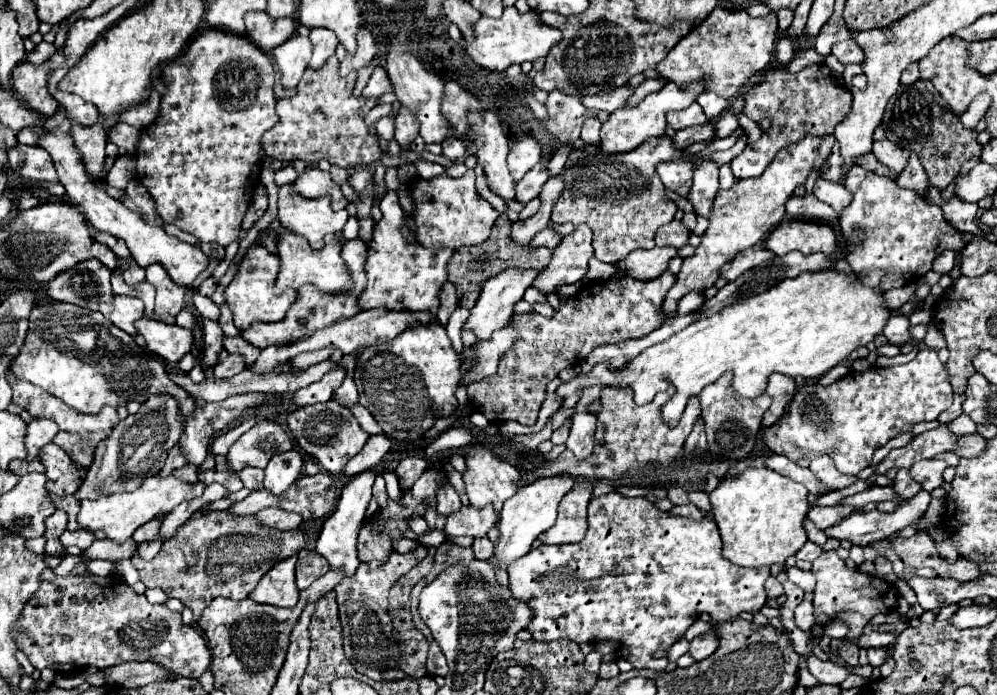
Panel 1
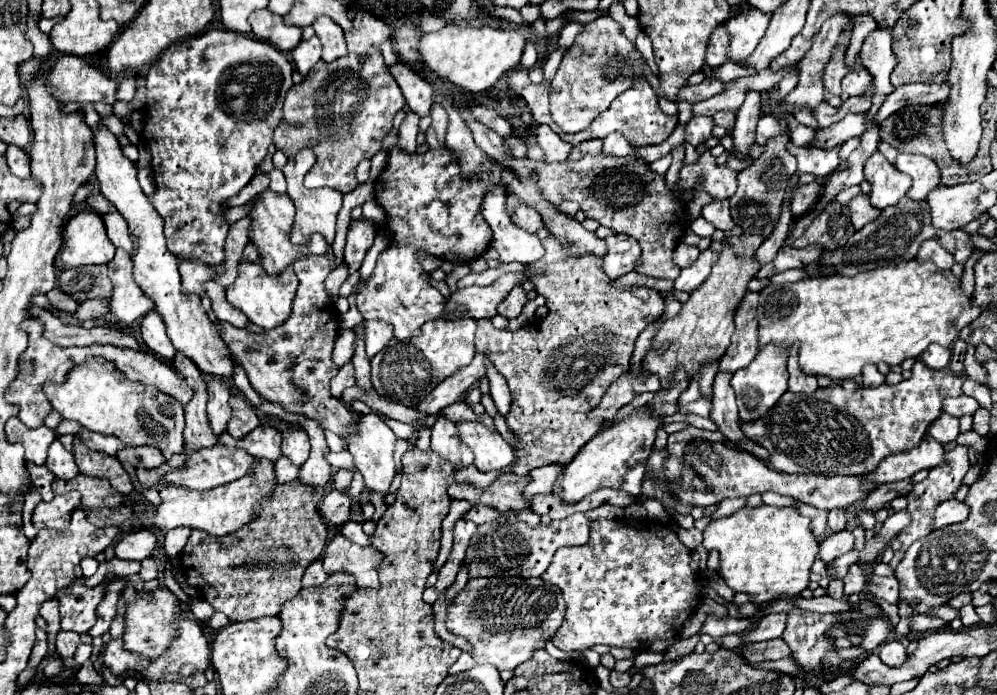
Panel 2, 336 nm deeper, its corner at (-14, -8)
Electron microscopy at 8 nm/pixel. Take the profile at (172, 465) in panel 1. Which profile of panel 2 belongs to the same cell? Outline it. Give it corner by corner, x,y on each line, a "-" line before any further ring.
262,424
256,430
252,430
248,436
236,440
228,432
224,432
218,438
218,444
228,446
228,448
242,448
248,454
256,458
266,458
266,460
278,460
280,458
280,430
276,430
270,424

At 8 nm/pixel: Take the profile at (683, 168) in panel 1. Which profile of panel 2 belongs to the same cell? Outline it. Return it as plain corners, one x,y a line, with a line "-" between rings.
712,200
702,208
702,216
714,224
718,230
730,232
734,228
734,222
730,218
730,204
728,200

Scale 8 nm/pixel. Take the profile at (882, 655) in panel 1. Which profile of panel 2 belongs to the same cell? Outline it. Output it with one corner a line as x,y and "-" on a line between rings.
890,640
890,642
882,644
880,650
878,650
878,656
880,656
888,666
892,666
892,668
902,666
902,664
904,664
904,658
908,658
906,648
904,648
902,642
898,642
898,640

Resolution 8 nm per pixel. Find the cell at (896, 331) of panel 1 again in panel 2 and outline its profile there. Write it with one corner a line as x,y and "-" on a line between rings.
932,344
932,346
928,346
928,350
920,356
920,362
924,362
928,368
944,370
944,368
950,364
950,354
952,354
950,348

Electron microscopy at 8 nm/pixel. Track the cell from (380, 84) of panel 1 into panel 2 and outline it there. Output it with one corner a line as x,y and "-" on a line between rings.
402,62
390,66
390,72
392,72
394,80
398,82
398,86
402,88
410,110
418,116
428,116
430,106
432,106
432,94
434,94
431,84
420,74
414,74
410,70
410,66
406,66

